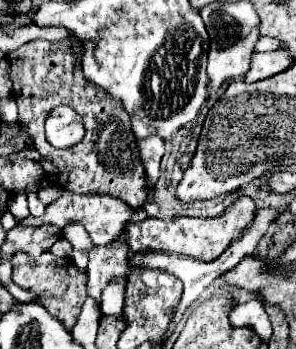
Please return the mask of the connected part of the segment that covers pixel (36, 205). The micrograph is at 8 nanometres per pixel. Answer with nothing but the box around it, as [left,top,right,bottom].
[28,191,46,217]

